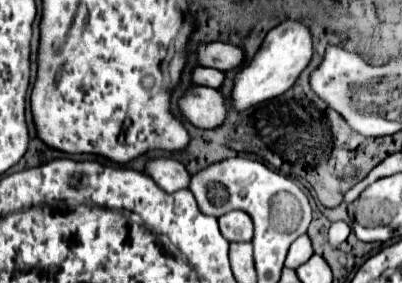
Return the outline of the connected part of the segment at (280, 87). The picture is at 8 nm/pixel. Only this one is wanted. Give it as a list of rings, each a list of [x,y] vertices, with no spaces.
[[[286,20],[282,24],[278,24],[276,28],[272,28],[262,46],[258,48],[258,52],[254,54],[254,58],[242,66],[242,70],[238,70],[232,78],[232,90],[230,90],[230,100],[232,100],[232,108],[236,112],[244,112],[250,106],[256,106],[264,100],[276,98],[282,92],[286,92],[296,78],[300,76],[300,72],[308,66],[312,58],[312,36],[308,32],[308,28],[300,22],[292,22]]]

